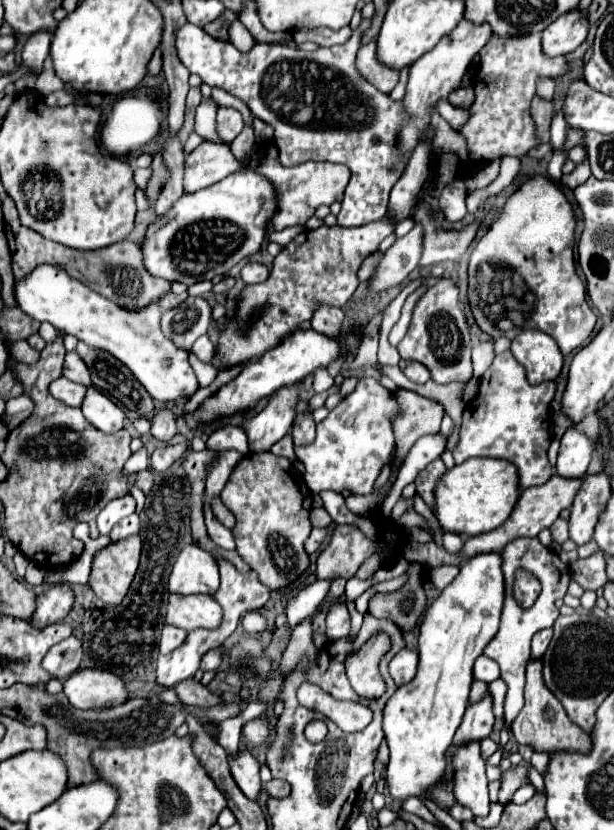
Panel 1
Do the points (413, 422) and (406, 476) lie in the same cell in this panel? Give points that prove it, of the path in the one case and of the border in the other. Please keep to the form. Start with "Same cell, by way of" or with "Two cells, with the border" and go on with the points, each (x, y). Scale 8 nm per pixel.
Two cells, with the border (399, 471), (402, 469), (410, 450), (419, 439), (427, 435), (440, 434)

